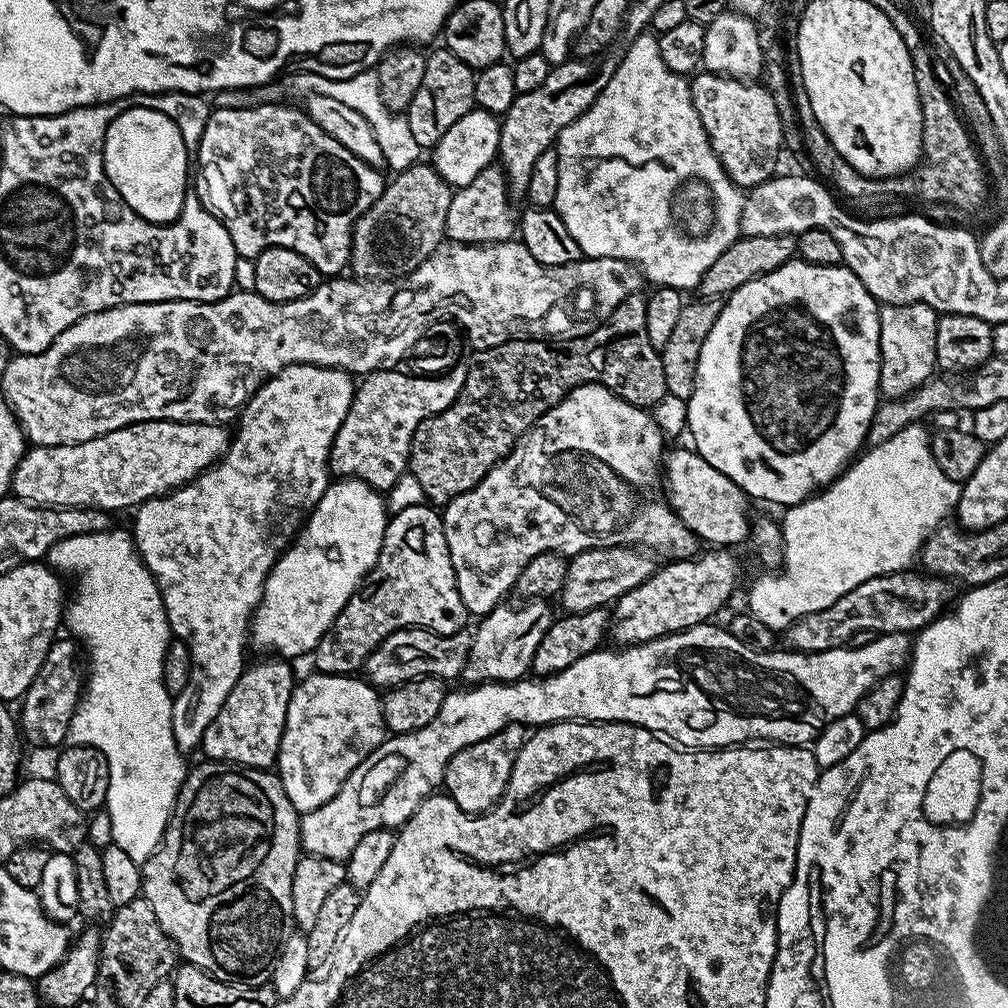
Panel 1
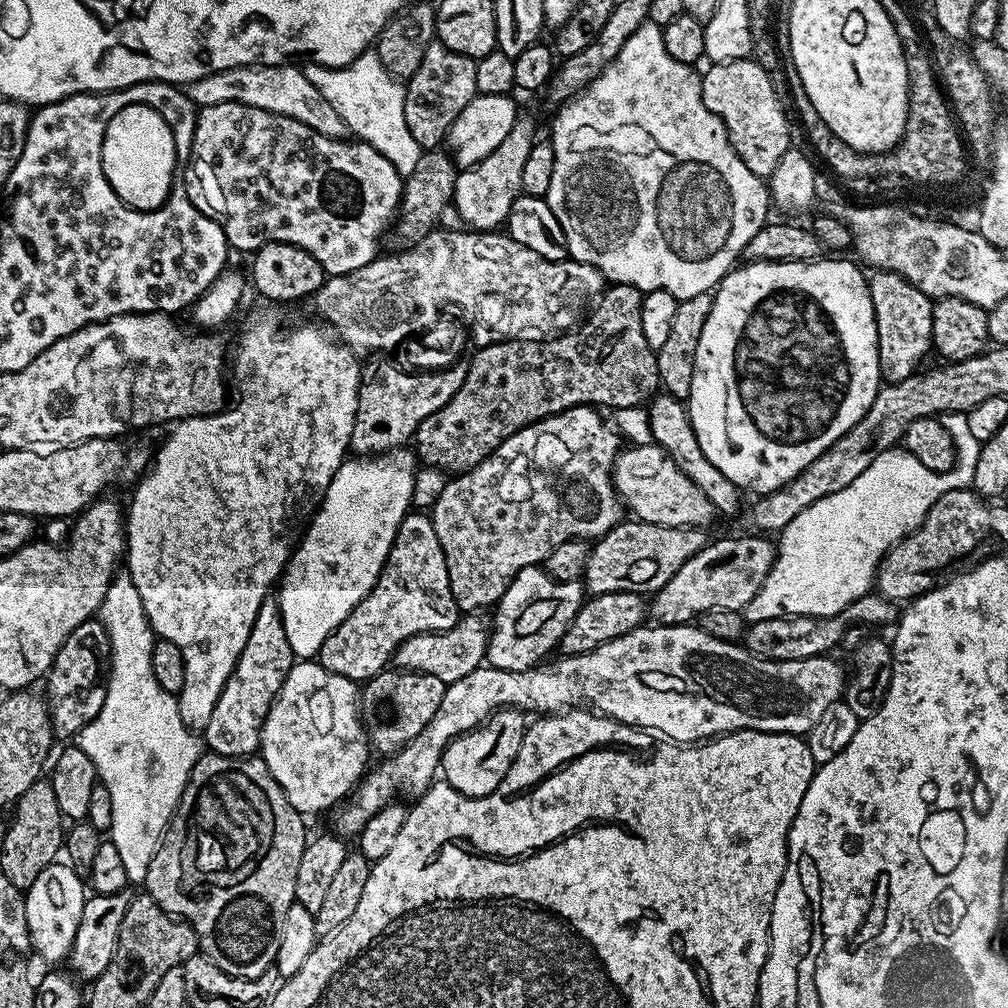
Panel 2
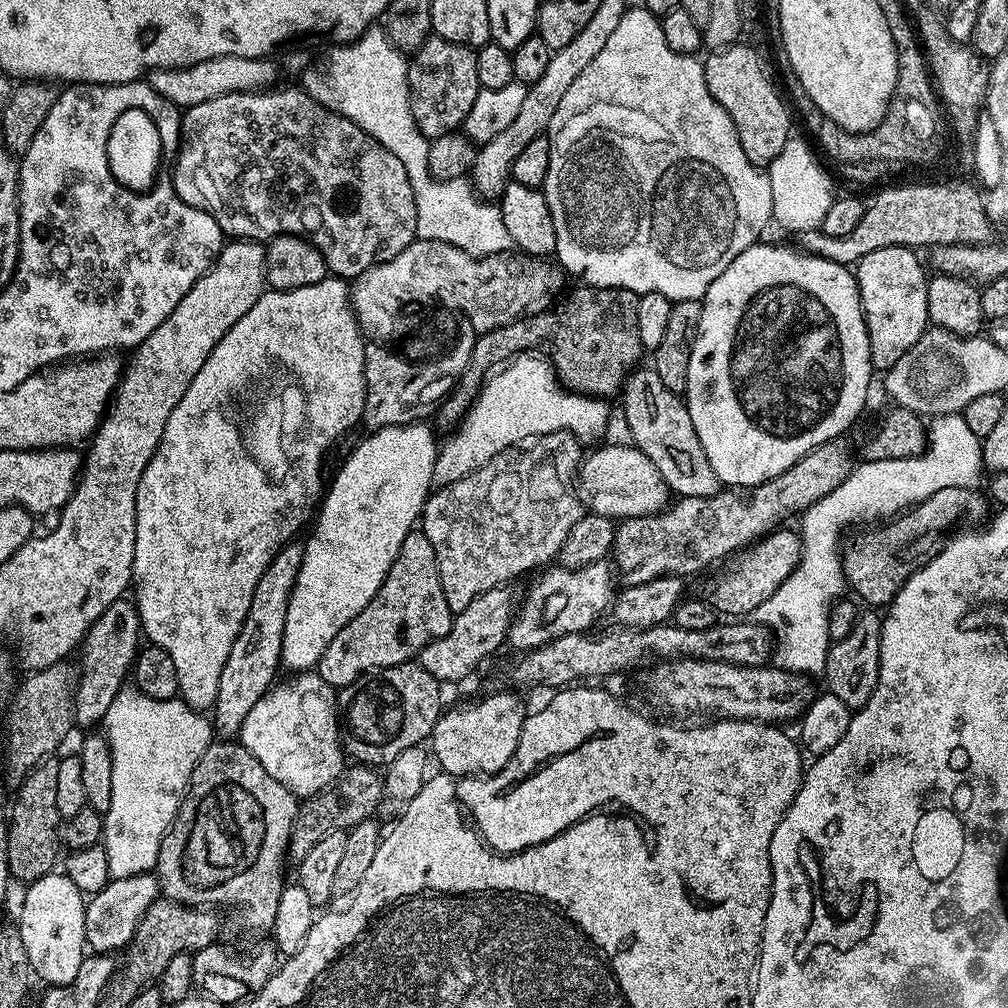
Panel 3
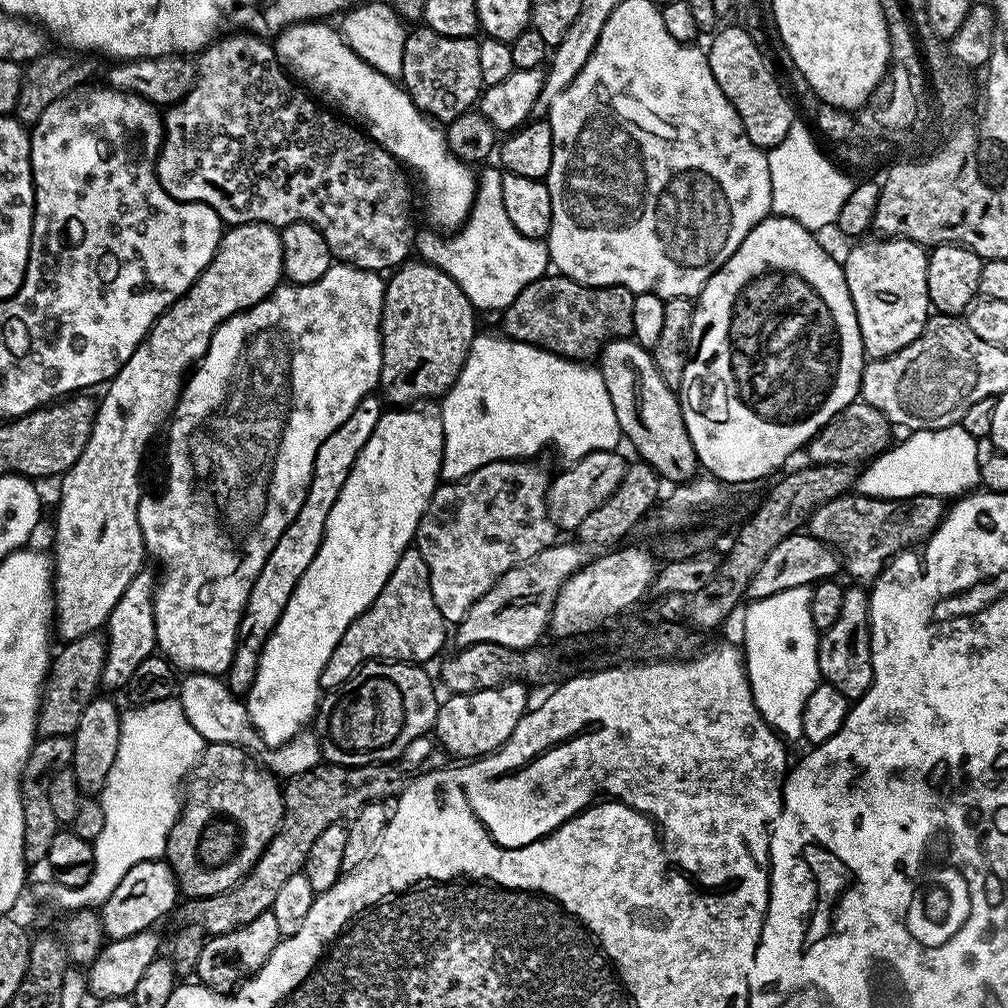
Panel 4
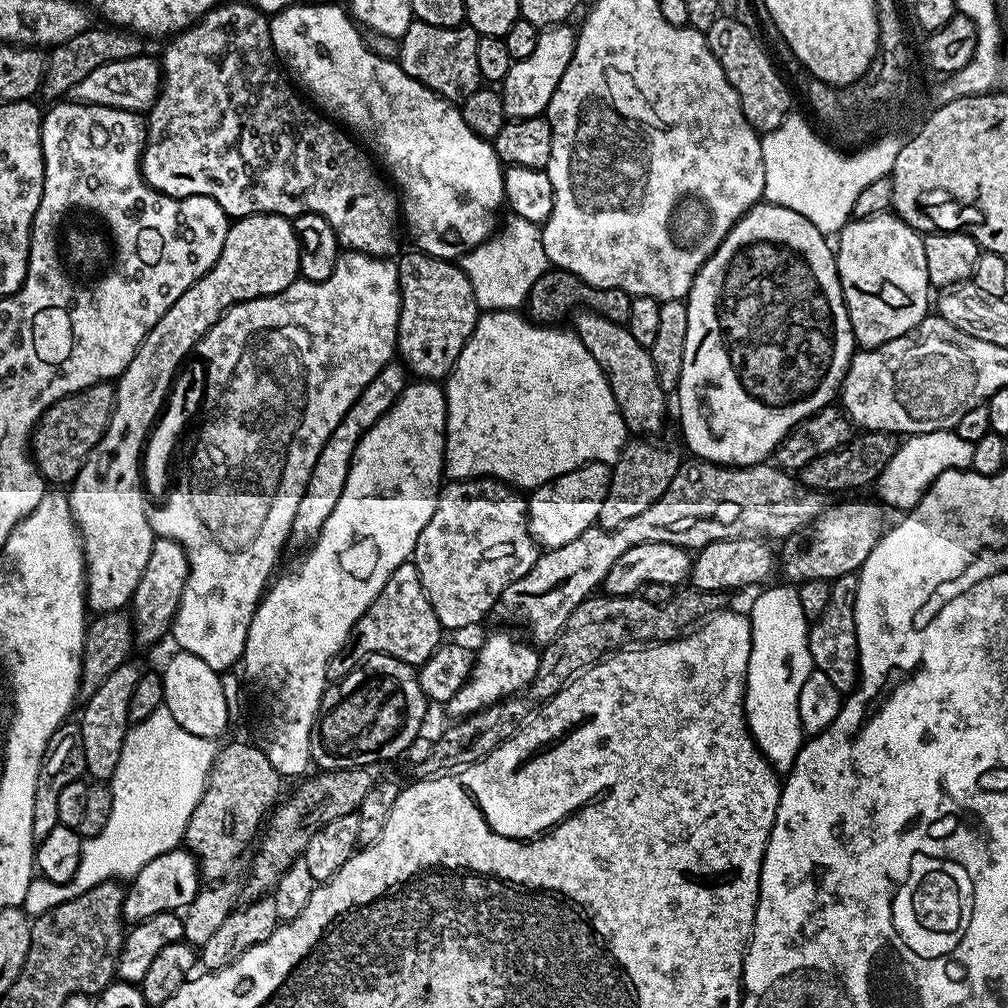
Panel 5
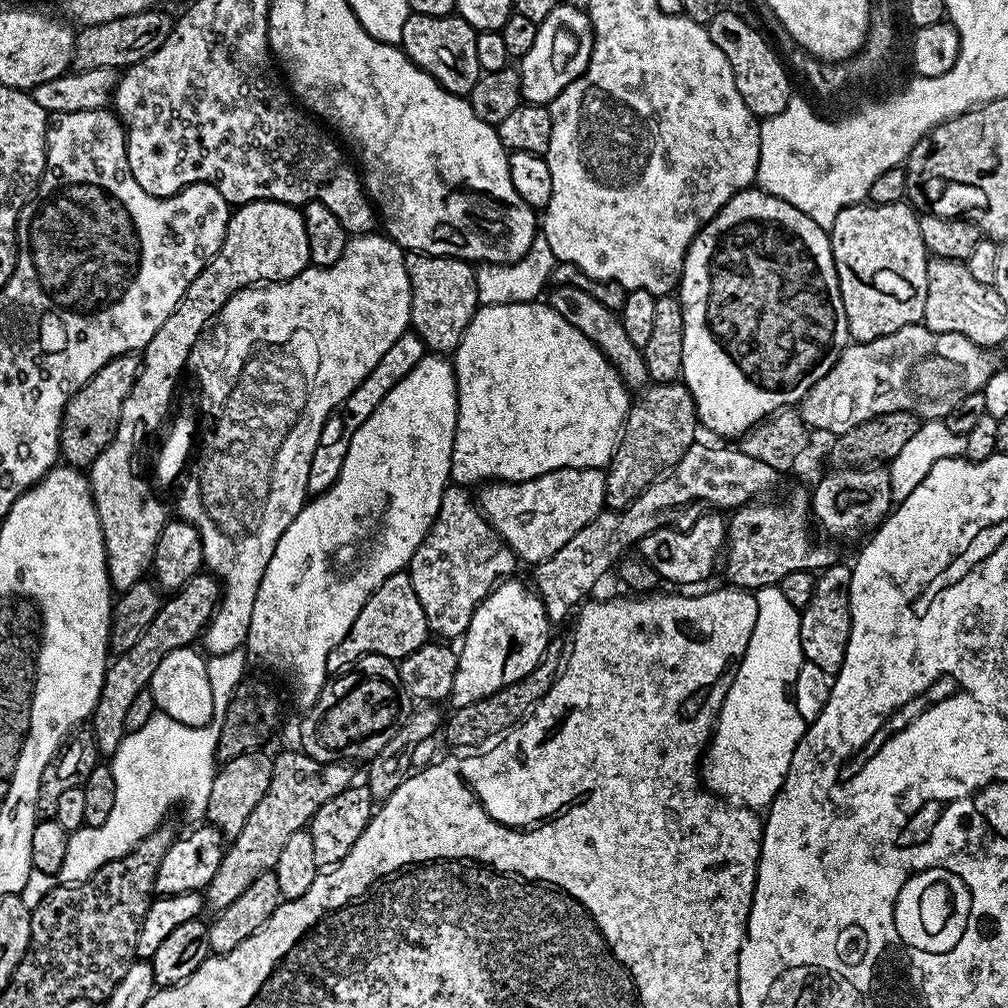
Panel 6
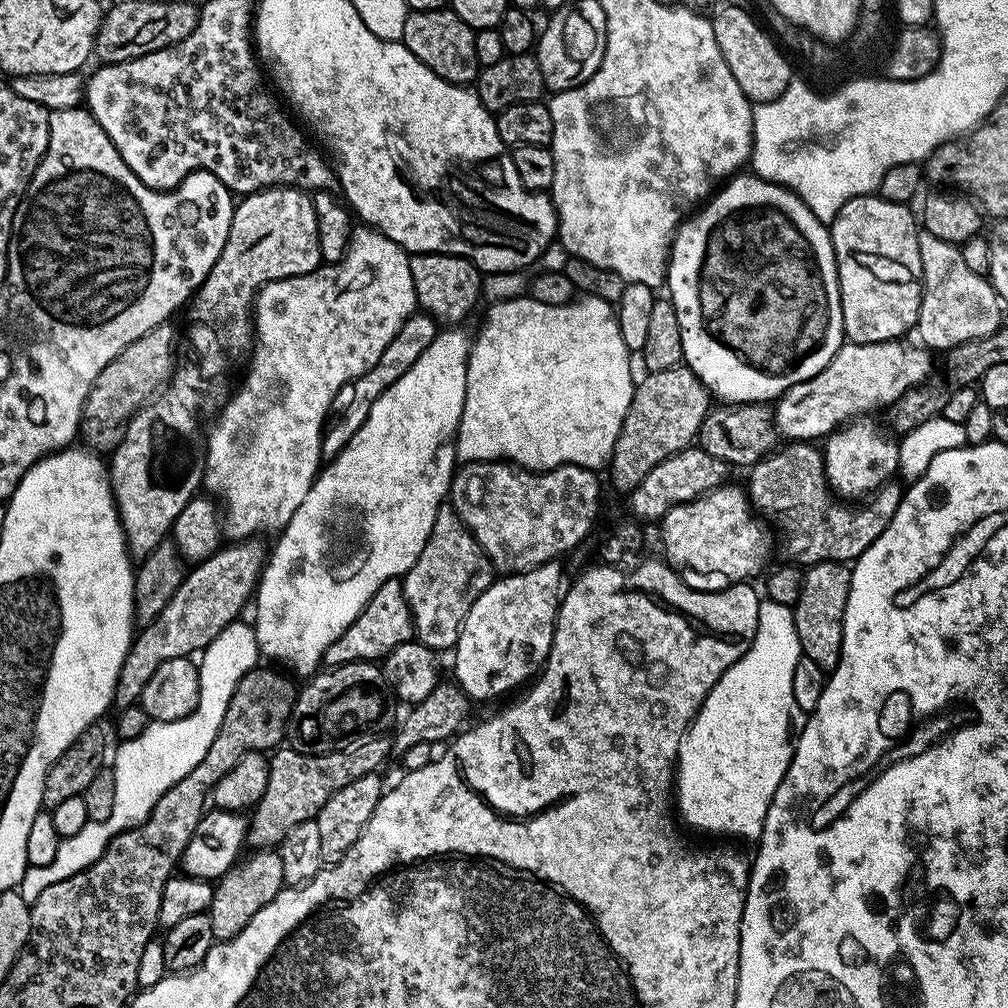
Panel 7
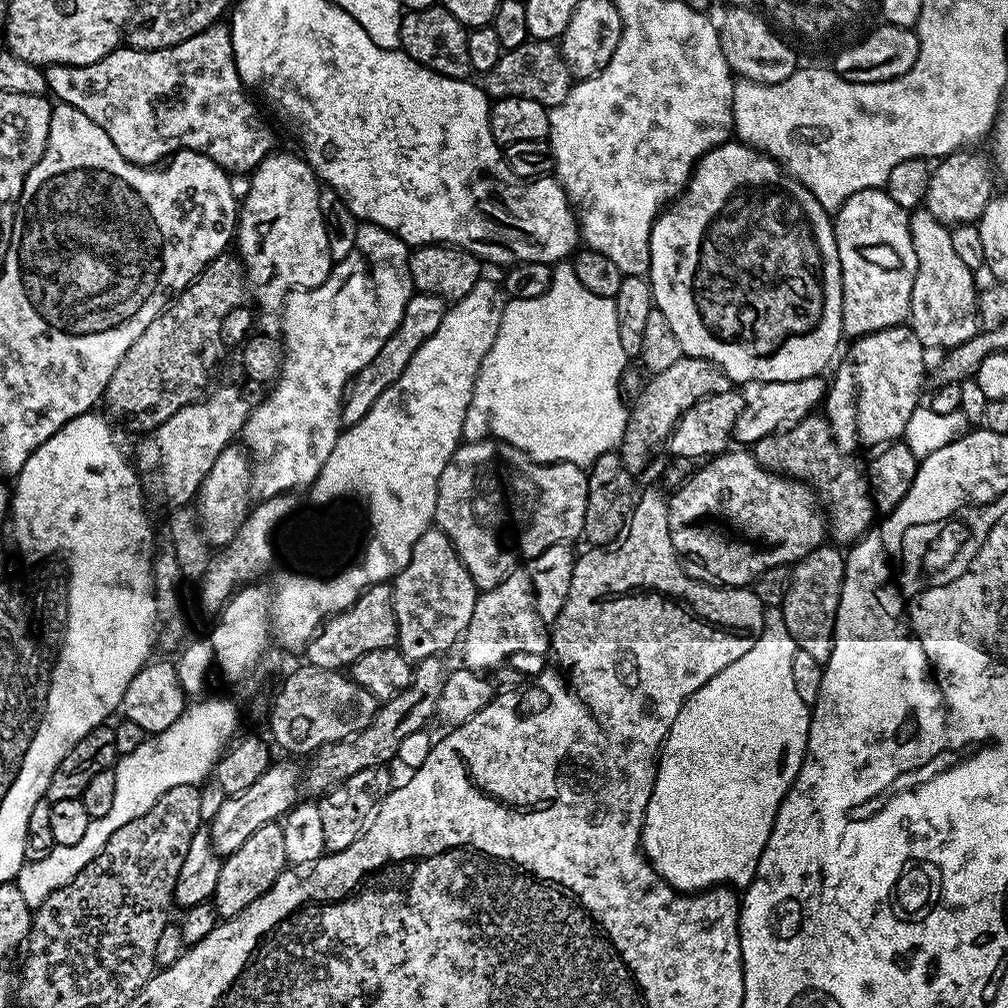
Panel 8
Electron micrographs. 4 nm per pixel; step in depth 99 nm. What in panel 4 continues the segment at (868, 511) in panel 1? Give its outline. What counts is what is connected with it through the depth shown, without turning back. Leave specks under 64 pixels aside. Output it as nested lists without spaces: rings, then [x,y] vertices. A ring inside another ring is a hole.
[[[960,424],[948,428],[918,430],[905,435],[901,444],[893,443],[888,451],[881,452],[859,473],[858,492],[861,496],[873,496],[875,500],[908,500],[912,496],[943,496],[956,498],[967,494],[980,484],[980,461],[982,452],[976,449],[977,437],[971,436]],[[794,586],[794,590],[753,600],[748,609],[743,609],[742,651],[756,709],[773,732],[782,734],[788,742],[803,737],[802,710],[806,710],[806,698],[822,683],[816,649],[818,633],[810,618],[811,601],[811,587]]]

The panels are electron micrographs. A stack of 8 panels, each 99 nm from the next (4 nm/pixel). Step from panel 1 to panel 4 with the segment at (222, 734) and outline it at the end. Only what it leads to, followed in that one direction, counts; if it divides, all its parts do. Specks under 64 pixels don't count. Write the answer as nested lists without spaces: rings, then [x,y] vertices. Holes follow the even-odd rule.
[[[379,395],[362,398],[358,406],[354,406],[354,414],[350,414],[350,418],[346,418],[346,422],[342,422],[342,426],[338,426],[338,430],[334,430],[334,434],[330,434],[330,438],[326,438],[322,446],[318,446],[302,510],[298,510],[294,522],[290,522],[286,530],[282,530],[282,538],[278,538],[274,550],[270,550],[270,558],[266,558],[266,566],[262,566],[262,574],[258,574],[250,590],[250,598],[246,602],[246,610],[238,630],[234,658],[226,673],[226,683],[232,693],[247,694],[252,689],[260,661],[260,651],[264,649],[264,644],[270,638],[278,618],[282,618],[282,610],[286,610],[290,594],[294,594],[302,574],[306,574],[310,562],[314,562],[314,554],[318,554],[322,546],[326,518],[330,518],[330,510],[334,510],[334,502],[338,502],[338,494],[342,494],[342,486],[346,486],[346,478],[350,478],[350,470],[358,454],[362,454],[362,446],[370,442],[374,426],[378,426],[382,415],[380,404],[382,405],[382,400]]]

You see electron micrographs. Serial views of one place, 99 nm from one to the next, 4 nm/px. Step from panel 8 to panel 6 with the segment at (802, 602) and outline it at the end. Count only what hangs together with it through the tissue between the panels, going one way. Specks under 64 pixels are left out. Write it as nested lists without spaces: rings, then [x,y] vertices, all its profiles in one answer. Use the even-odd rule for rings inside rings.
[[[837,562],[823,569],[816,576],[814,598],[810,598],[810,606],[800,613],[800,645],[807,663],[826,670],[830,677],[840,672],[842,662],[846,658],[846,646],[850,642],[852,615],[850,614],[850,582],[852,569],[846,563]]]

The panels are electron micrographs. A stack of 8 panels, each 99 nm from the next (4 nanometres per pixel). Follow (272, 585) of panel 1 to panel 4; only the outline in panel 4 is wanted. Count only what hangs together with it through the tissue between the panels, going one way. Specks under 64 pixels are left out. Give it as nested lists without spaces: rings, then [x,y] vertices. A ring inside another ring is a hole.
[[[428,402],[421,408],[424,408],[421,412],[415,412],[417,410],[415,407],[400,406],[395,410],[388,410],[392,412],[385,411],[381,415],[378,426],[374,426],[374,434],[370,438],[370,442],[366,442],[366,446],[362,446],[362,454],[358,454],[358,458],[350,470],[350,478],[346,478],[346,486],[342,486],[342,494],[338,494],[338,502],[334,502],[334,510],[330,510],[330,518],[326,518],[324,541],[318,550],[318,554],[314,554],[314,562],[310,562],[306,574],[302,574],[302,578],[298,582],[294,594],[290,594],[290,598],[286,602],[286,610],[282,610],[282,618],[278,618],[278,622],[274,626],[270,638],[265,642],[264,649],[260,651],[260,661],[258,662],[256,677],[252,683],[252,689],[246,694],[246,707],[248,710],[249,725],[254,729],[255,735],[257,732],[269,744],[267,746],[269,749],[275,750],[281,748],[283,744],[290,742],[290,738],[294,738],[298,733],[305,731],[309,727],[309,724],[316,715],[318,707],[316,699],[322,695],[320,675],[326,666],[326,662],[330,662],[330,654],[334,654],[334,646],[338,646],[338,642],[342,638],[342,634],[346,634],[350,622],[357,620],[374,602],[374,598],[378,598],[378,594],[382,590],[382,586],[386,586],[386,582],[390,578],[390,574],[394,570],[398,558],[416,539],[416,531],[420,525],[422,514],[428,508],[430,498],[436,493],[438,487],[440,463],[442,462],[442,454],[444,453],[444,435],[442,434],[442,418],[440,417],[439,403]]]

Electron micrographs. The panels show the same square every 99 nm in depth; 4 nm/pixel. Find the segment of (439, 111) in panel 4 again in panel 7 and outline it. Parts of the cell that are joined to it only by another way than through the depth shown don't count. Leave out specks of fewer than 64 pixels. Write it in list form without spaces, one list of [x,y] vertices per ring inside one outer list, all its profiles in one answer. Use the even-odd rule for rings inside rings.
[[[451,7],[435,8],[434,10],[409,11],[404,23],[403,43],[416,57],[434,74],[452,84],[471,85],[477,79],[482,66],[478,62],[478,54],[474,50],[476,32]]]

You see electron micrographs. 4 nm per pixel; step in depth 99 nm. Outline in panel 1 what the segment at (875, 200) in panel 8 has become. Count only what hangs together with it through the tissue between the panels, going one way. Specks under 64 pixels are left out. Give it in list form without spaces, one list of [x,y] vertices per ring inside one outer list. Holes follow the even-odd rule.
[[[885,304],[880,308],[880,394],[897,400],[932,379],[936,366],[938,314],[925,304]]]

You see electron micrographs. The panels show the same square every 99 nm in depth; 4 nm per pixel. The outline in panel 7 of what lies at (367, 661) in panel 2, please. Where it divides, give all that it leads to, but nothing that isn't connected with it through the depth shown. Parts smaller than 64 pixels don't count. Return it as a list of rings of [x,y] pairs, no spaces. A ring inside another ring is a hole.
[[[399,579],[387,580],[378,586],[374,598],[358,614],[358,618],[326,650],[324,664],[337,668],[343,664],[353,664],[356,660],[379,661],[398,646],[413,639],[412,611],[406,602],[403,583]]]

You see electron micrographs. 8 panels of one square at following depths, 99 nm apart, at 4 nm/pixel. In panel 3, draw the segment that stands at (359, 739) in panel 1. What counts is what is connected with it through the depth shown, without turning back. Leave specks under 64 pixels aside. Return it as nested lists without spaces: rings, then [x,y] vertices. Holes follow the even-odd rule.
[[[315,670],[293,676],[296,677],[285,684],[277,683],[246,714],[238,740],[262,762],[266,774],[282,782],[293,796],[307,798],[331,788],[340,779],[346,767],[346,753],[342,747],[337,693]]]

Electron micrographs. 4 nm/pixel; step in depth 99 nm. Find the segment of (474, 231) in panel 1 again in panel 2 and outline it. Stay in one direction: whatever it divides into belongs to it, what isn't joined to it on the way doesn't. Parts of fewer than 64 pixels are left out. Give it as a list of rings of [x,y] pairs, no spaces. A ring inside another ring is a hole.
[[[524,114],[517,115],[514,126],[510,126],[510,134],[506,134],[504,141],[494,149],[494,154],[486,154],[486,158],[473,168],[457,171],[452,204],[457,217],[463,223],[465,220],[469,229],[491,232],[507,221],[514,202],[522,194],[522,166],[526,166],[526,158],[537,139],[535,122]]]

